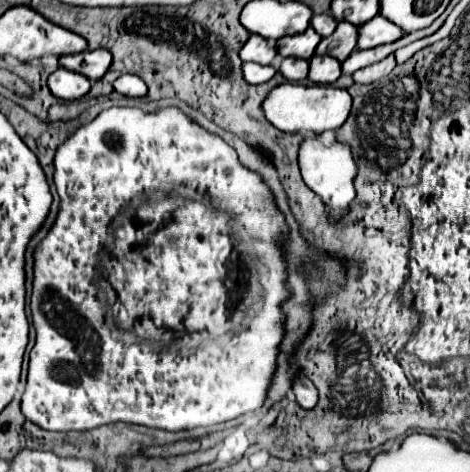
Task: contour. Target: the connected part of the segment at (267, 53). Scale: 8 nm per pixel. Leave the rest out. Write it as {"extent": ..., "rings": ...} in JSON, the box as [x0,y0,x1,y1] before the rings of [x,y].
{"extent":[241,34,277,64],"rings":[[[251,34],[251,38],[241,48],[241,60],[243,62],[257,62],[257,64],[271,64],[277,56],[277,48],[273,40],[265,40],[261,36]]]}

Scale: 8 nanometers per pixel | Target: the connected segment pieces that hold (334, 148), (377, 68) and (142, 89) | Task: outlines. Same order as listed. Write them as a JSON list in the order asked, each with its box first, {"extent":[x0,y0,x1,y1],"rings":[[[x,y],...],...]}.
[{"extent":[299,134,357,220],"rings":[[[309,134],[303,142],[301,142],[301,150],[299,150],[299,170],[301,176],[305,180],[305,184],[321,196],[321,200],[325,202],[325,206],[329,208],[329,216],[333,220],[339,220],[341,214],[349,208],[349,204],[355,198],[355,188],[353,188],[353,180],[357,176],[357,164],[353,160],[353,152],[351,146],[345,142],[335,140],[331,146],[325,146],[317,134]]]},{"extent":[353,54,395,84],"rings":[[[391,54],[391,56],[387,56],[381,62],[375,62],[375,64],[363,68],[363,70],[357,70],[353,74],[353,82],[357,82],[357,84],[371,84],[371,82],[387,76],[393,68],[395,68],[395,56]]]},{"extent":[115,74,147,98],"rings":[[[123,74],[115,80],[115,90],[123,96],[129,96],[129,98],[143,98],[147,94],[147,86],[141,78],[137,78],[135,74]]]}]

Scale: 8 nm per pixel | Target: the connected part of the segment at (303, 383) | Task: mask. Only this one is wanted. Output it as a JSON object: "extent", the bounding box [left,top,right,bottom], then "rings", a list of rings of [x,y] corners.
{"extent":[293,372,317,410],"rings":[[[299,372],[293,380],[293,394],[295,394],[299,406],[303,406],[307,410],[317,404],[317,388],[303,372]]]}

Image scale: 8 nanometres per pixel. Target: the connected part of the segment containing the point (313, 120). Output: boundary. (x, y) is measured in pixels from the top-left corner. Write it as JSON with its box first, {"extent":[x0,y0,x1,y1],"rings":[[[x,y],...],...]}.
{"extent":[263,82,351,132],"rings":[[[285,82],[277,88],[273,88],[263,102],[263,110],[267,120],[283,130],[283,132],[299,132],[299,130],[309,130],[309,132],[325,132],[333,128],[341,128],[341,124],[347,120],[351,112],[351,96],[345,88],[335,88],[335,86],[303,86],[303,84],[291,84]]]}

